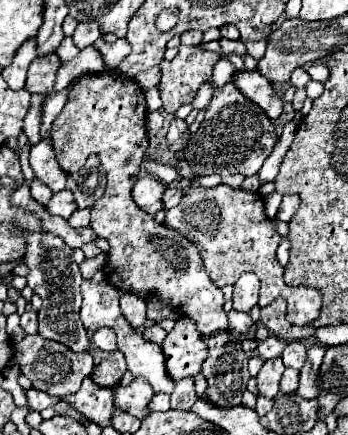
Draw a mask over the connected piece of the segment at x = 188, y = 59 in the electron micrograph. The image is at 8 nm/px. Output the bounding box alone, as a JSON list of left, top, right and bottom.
[161,47,219,114]

